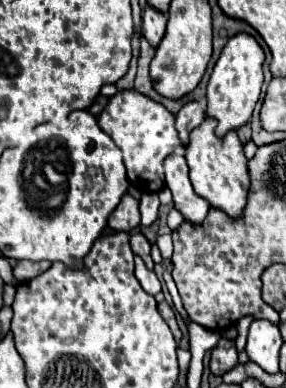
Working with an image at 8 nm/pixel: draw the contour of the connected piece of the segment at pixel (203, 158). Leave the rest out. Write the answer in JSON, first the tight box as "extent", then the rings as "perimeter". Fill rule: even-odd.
{"extent":[185,117,249,219],"perimeter":[[[205,117],[205,121],[191,131],[191,141],[185,149],[185,159],[189,165],[189,177],[195,193],[203,197],[213,209],[221,209],[223,213],[227,213],[231,219],[243,217],[249,193],[249,173],[247,157],[243,155],[243,145],[237,133],[227,133],[223,139],[219,139],[215,135],[215,119]]]}

